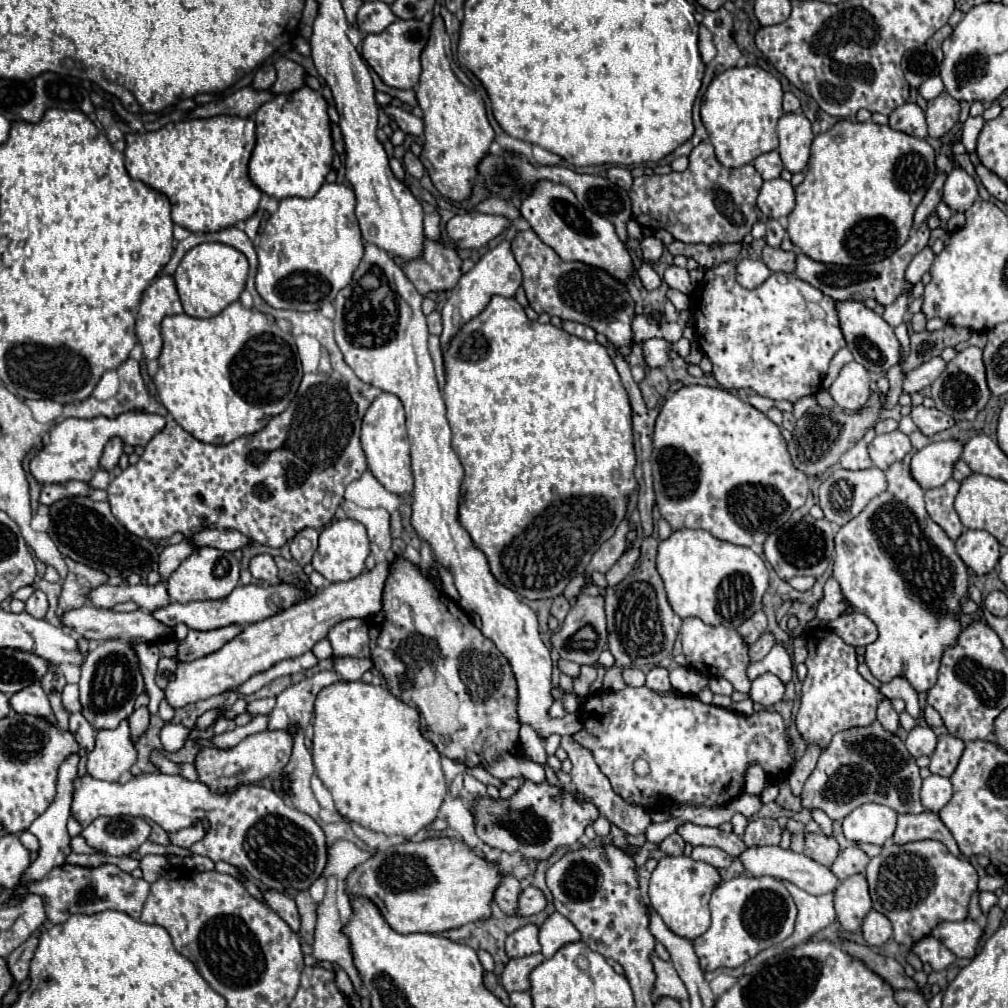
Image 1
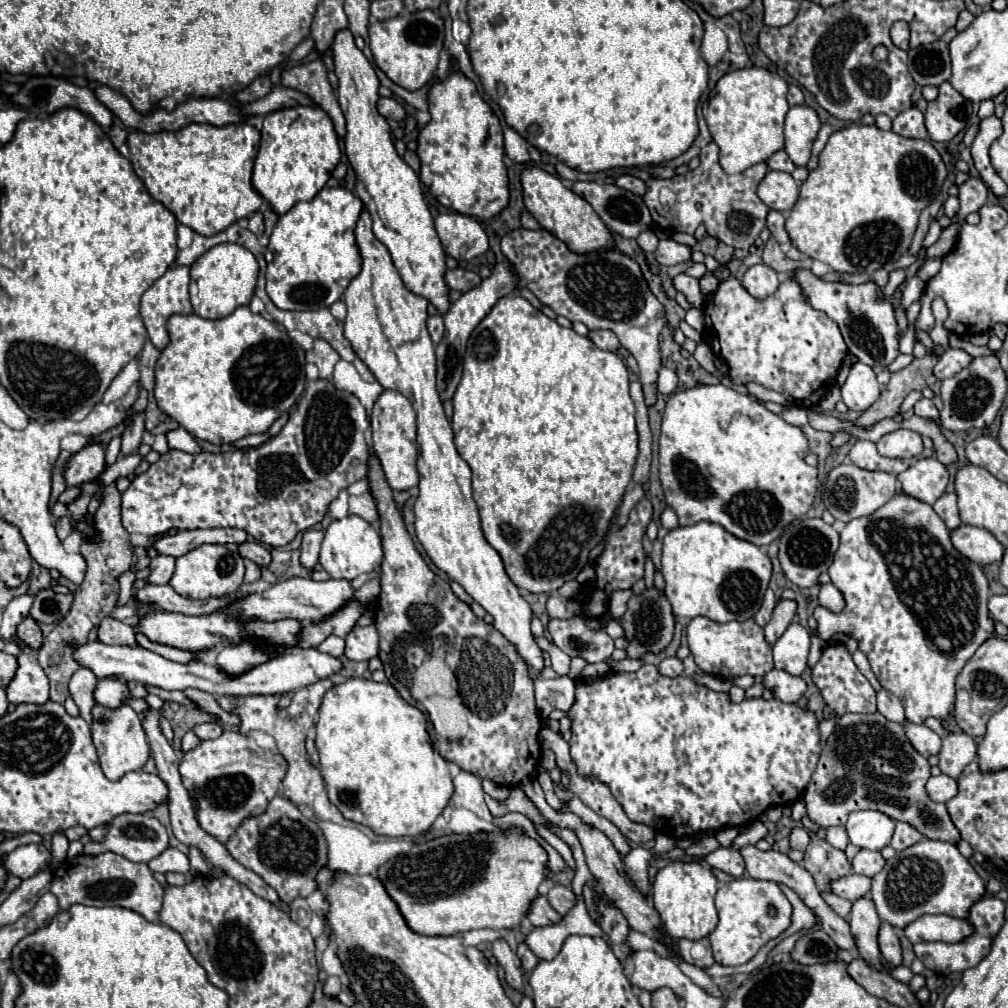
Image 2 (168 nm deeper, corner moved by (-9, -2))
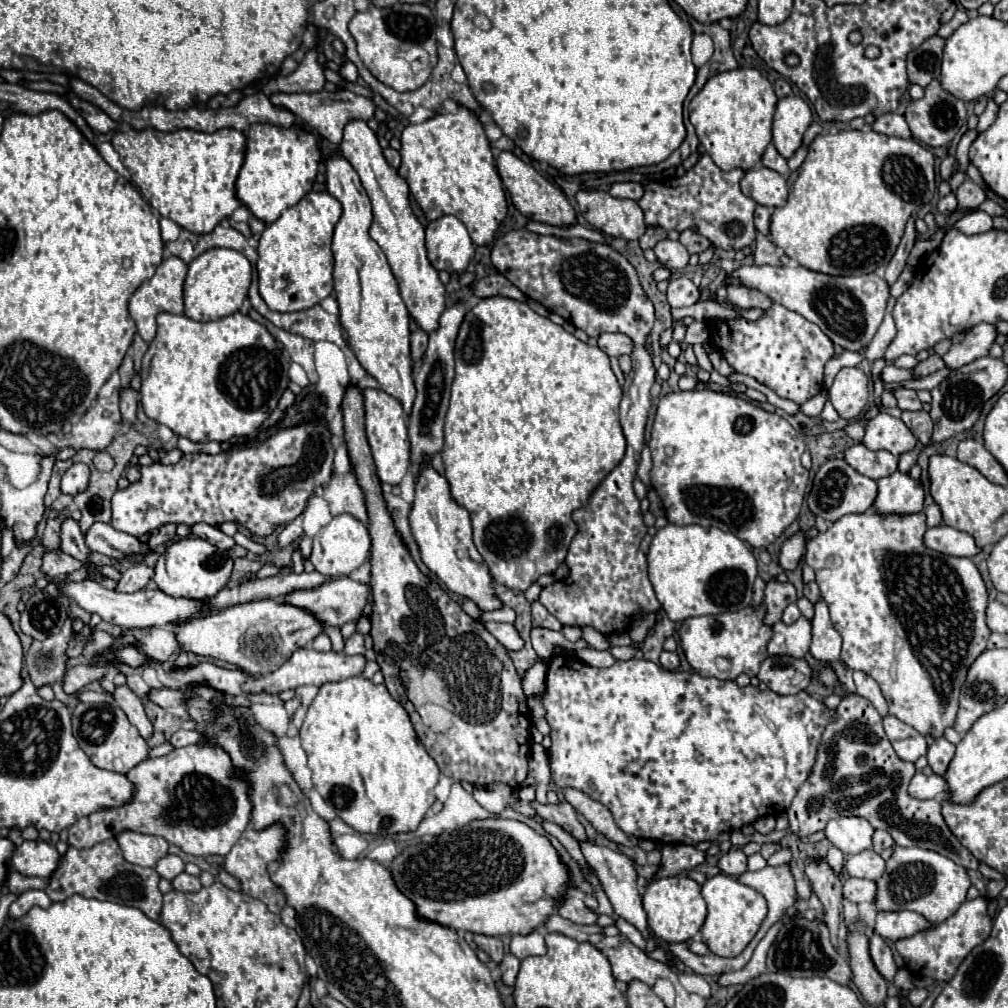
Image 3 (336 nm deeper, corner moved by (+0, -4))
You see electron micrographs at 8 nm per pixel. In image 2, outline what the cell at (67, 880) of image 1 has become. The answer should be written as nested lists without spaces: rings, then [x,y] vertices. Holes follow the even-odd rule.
[[[103,853],[103,855],[95,855],[95,857],[79,855],[75,859],[63,861],[61,867],[57,869],[57,873],[53,875],[51,893],[59,899],[61,911],[67,911],[75,903],[91,905],[91,907],[125,907],[125,909],[131,909],[131,911],[143,915],[147,921],[157,921],[159,909],[161,909],[161,899],[163,899],[163,885],[153,877],[151,869],[145,863],[131,863],[129,859],[123,859],[121,855]]]

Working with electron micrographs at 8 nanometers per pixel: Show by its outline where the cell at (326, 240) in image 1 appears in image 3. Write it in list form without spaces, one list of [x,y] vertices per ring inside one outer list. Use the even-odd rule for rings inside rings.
[[[310,191],[294,207],[286,209],[280,219],[264,229],[258,245],[256,269],[262,299],[272,311],[290,313],[310,309],[332,293],[334,257],[330,253],[330,237],[340,215],[342,205],[338,205],[334,197],[330,197],[326,191]]]

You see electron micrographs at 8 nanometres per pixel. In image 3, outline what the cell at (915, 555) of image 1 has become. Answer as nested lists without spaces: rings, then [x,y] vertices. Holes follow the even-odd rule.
[[[874,509],[860,513],[860,515],[844,515],[842,519],[838,519],[828,531],[818,533],[816,537],[812,537],[806,543],[806,565],[810,565],[816,573],[816,583],[820,587],[820,595],[826,601],[828,609],[830,609],[830,617],[832,617],[832,625],[836,627],[836,631],[842,637],[842,655],[840,659],[850,667],[850,669],[860,669],[868,675],[872,675],[876,679],[876,683],[880,685],[884,699],[888,701],[890,707],[890,715],[898,717],[900,721],[904,721],[906,725],[914,727],[920,735],[930,735],[934,739],[940,739],[944,735],[946,727],[954,725],[956,719],[956,711],[958,711],[958,697],[960,697],[960,689],[966,681],[966,673],[970,669],[970,665],[976,661],[976,657],[980,653],[986,651],[986,643],[990,637],[990,629],[986,625],[986,605],[988,605],[988,593],[986,593],[986,585],[982,581],[982,575],[978,571],[978,567],[972,563],[972,559],[968,557],[948,557],[942,553],[934,553],[932,549],[924,547],[922,535],[926,531],[926,517],[922,513],[918,515],[878,515],[874,513]]]

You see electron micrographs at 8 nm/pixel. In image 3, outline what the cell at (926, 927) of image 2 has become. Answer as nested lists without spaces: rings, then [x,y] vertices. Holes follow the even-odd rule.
[[[878,911],[874,933],[878,933],[884,939],[898,941],[928,927],[930,923],[914,911]]]

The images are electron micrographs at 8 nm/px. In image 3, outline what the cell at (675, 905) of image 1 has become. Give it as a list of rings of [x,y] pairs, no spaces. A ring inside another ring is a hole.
[[[686,875],[652,881],[642,895],[642,905],[648,915],[650,931],[660,941],[666,941],[666,943],[690,941],[700,931],[700,927],[706,919],[706,903],[700,895],[700,885]]]

